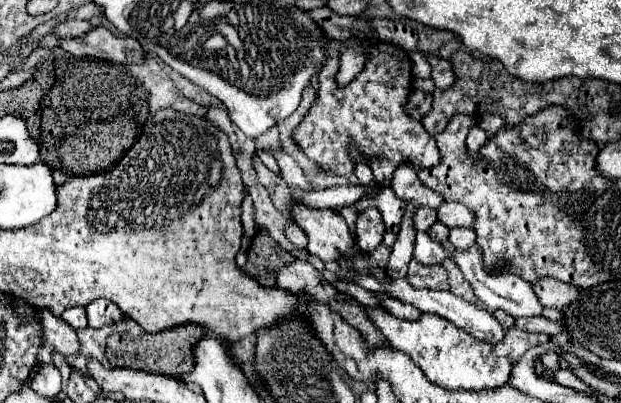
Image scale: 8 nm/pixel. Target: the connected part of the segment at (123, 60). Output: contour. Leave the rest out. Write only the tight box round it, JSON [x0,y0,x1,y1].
[57,28,143,64]

